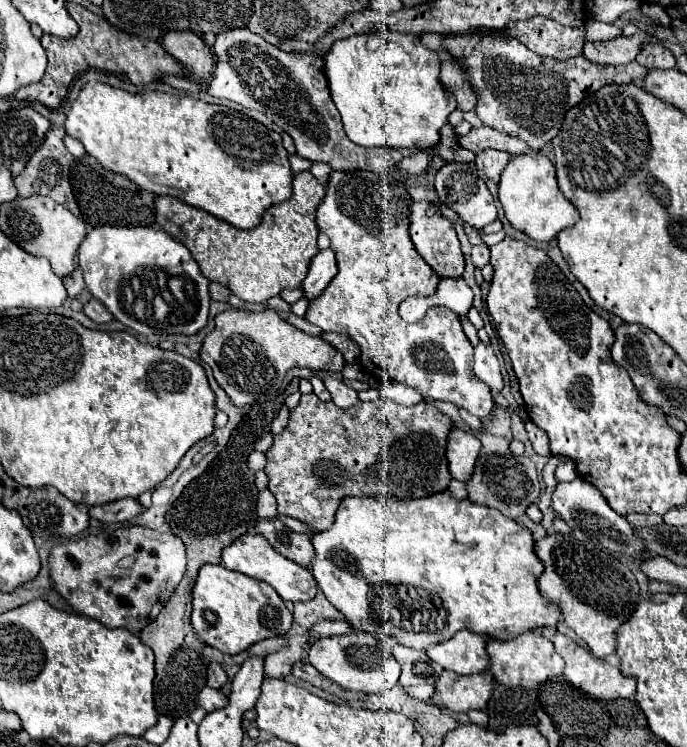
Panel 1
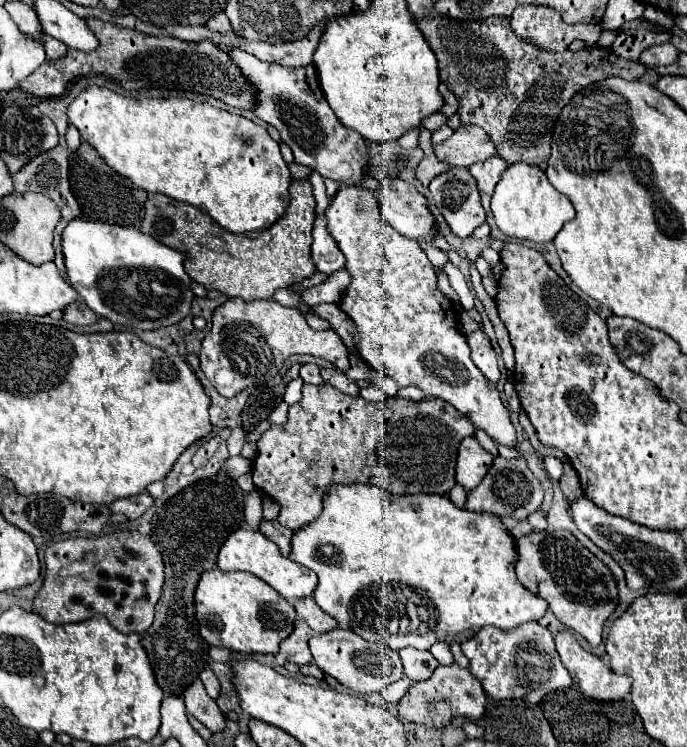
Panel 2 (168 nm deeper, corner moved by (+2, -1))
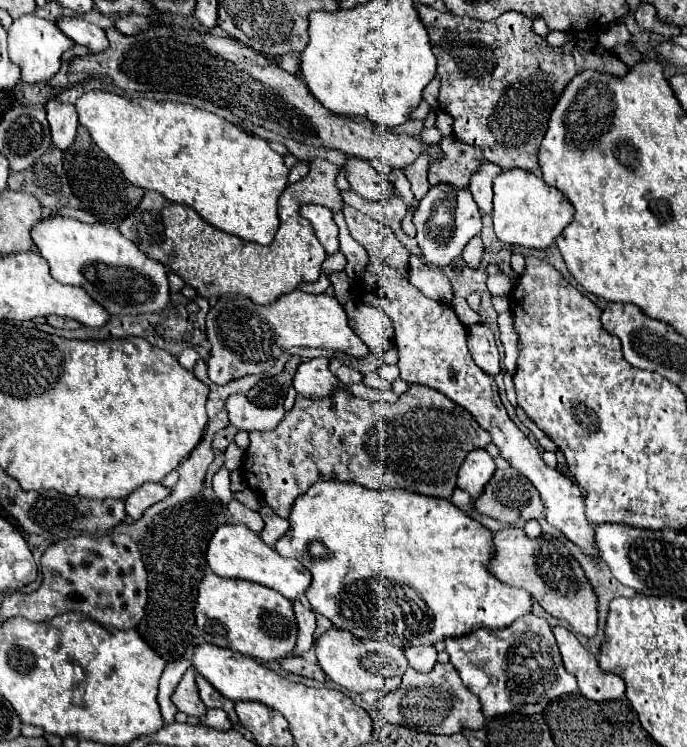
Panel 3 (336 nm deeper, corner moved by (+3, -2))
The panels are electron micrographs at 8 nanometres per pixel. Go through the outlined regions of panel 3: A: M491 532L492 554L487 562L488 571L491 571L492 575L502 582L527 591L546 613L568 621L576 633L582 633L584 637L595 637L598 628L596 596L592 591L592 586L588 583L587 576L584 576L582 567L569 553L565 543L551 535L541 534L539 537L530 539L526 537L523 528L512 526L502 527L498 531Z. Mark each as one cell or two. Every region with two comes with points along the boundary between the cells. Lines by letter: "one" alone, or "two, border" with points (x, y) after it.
A: one

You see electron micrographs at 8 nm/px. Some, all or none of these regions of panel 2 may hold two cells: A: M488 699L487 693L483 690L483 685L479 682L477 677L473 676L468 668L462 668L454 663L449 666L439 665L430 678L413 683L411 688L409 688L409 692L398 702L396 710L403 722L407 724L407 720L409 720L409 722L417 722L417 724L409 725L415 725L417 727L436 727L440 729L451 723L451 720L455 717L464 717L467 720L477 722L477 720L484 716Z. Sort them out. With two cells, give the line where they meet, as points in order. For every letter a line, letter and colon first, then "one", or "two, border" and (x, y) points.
A: one

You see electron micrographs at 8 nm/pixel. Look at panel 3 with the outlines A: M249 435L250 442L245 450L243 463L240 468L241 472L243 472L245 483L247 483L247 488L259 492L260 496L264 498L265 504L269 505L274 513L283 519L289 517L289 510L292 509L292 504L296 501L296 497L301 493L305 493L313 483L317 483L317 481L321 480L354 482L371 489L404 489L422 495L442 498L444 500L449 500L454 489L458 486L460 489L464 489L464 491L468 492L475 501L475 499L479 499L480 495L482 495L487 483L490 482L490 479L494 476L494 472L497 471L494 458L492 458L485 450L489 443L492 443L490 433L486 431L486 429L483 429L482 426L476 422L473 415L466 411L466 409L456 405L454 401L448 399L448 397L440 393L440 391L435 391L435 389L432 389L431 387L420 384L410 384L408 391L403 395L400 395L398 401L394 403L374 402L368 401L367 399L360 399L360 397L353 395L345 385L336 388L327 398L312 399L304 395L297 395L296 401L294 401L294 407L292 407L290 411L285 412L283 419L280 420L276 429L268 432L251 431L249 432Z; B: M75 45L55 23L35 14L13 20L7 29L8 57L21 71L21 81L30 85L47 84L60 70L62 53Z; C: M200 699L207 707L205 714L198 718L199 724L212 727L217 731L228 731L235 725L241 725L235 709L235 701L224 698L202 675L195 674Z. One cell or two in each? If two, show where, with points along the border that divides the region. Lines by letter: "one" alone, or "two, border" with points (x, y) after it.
A: two, border (484, 450), (482, 448), (475, 448), (461, 462), (456, 475), (457, 485)
B: one
C: two, border (207, 708), (209, 706), (221, 708), (227, 714), (232, 727)

